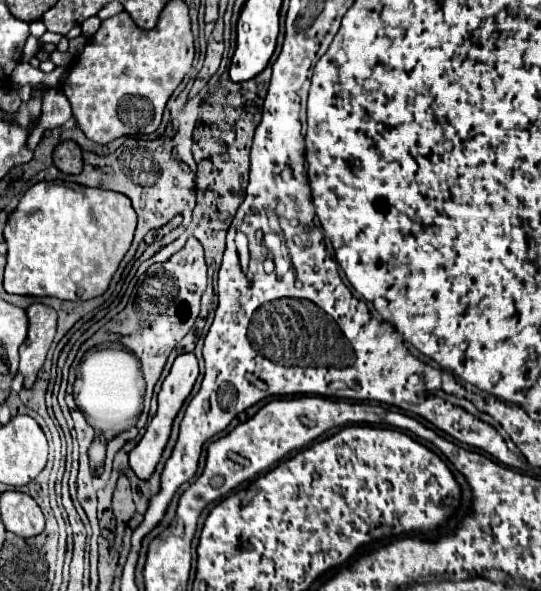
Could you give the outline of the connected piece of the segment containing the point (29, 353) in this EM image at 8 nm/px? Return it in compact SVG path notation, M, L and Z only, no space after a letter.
M34 302L26 308L26 314L28 336L20 346L20 372L24 374L24 386L32 388L56 334L56 310L46 304Z

